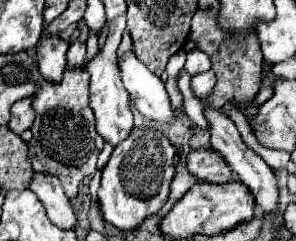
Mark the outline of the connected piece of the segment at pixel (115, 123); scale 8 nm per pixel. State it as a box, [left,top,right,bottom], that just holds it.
[85,17,133,145]

